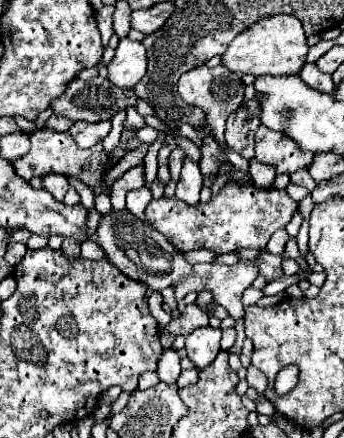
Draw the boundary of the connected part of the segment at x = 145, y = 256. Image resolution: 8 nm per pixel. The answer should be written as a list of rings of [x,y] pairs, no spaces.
[[[119,210],[119,212],[107,212],[103,214],[93,240],[103,248],[107,260],[119,268],[127,278],[137,280],[147,284],[151,290],[163,290],[167,286],[173,286],[175,290],[175,298],[183,300],[187,292],[209,292],[213,296],[213,300],[223,306],[229,316],[239,322],[243,318],[243,304],[241,304],[241,296],[243,290],[247,290],[253,280],[257,278],[259,270],[257,270],[257,260],[249,260],[249,262],[239,262],[235,266],[223,266],[223,264],[189,264],[183,258],[183,252],[175,250],[173,244],[169,244],[169,240],[161,234],[155,232],[155,228],[151,228],[151,224],[139,220],[137,216],[133,216],[127,210]]]

